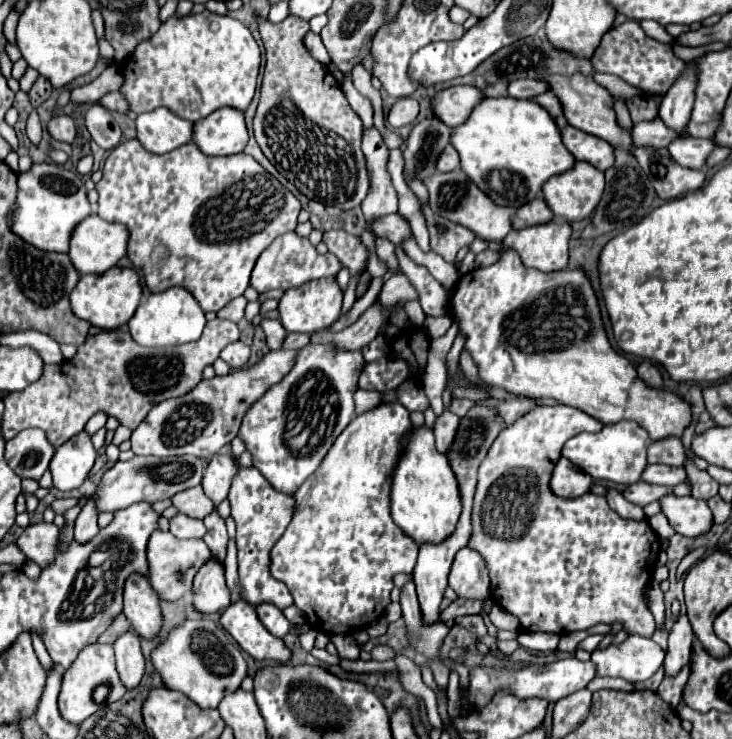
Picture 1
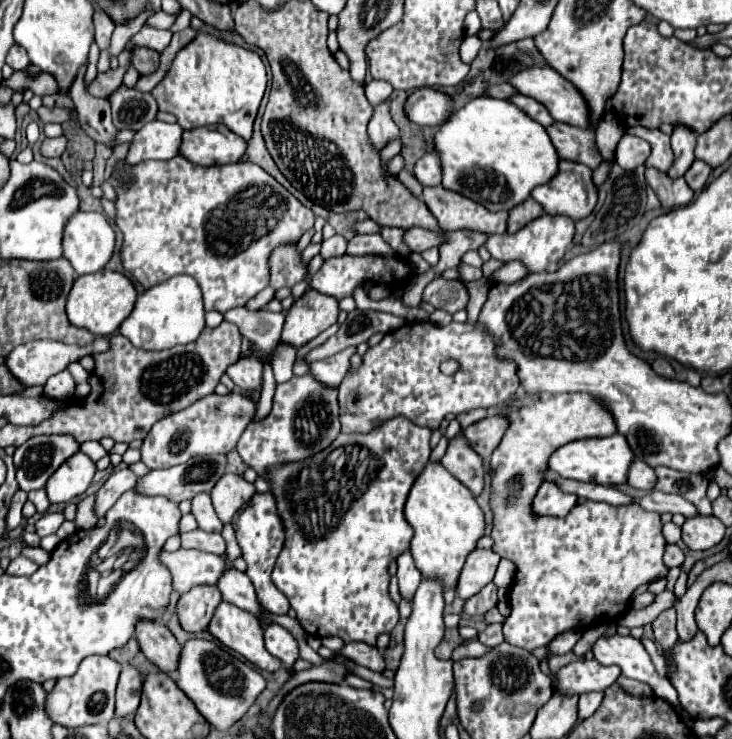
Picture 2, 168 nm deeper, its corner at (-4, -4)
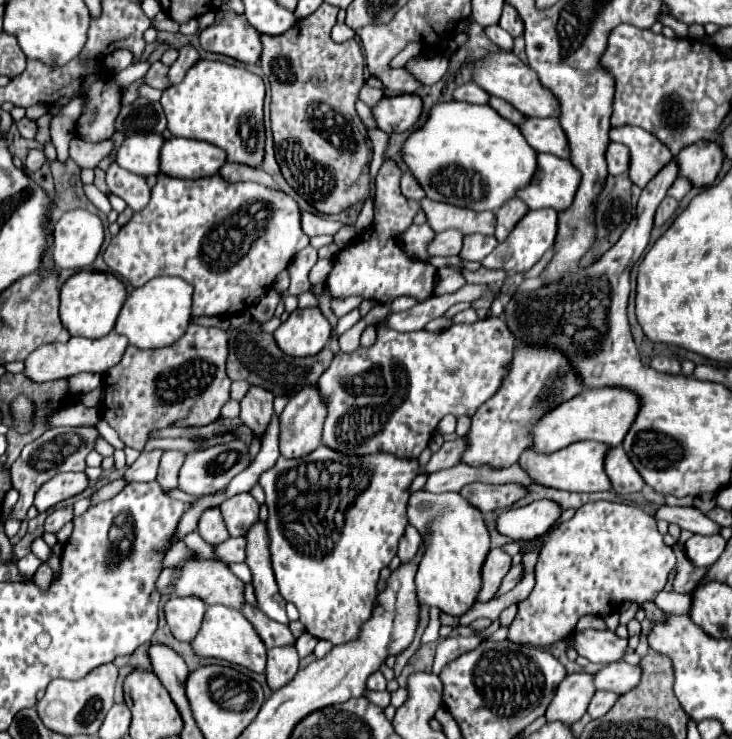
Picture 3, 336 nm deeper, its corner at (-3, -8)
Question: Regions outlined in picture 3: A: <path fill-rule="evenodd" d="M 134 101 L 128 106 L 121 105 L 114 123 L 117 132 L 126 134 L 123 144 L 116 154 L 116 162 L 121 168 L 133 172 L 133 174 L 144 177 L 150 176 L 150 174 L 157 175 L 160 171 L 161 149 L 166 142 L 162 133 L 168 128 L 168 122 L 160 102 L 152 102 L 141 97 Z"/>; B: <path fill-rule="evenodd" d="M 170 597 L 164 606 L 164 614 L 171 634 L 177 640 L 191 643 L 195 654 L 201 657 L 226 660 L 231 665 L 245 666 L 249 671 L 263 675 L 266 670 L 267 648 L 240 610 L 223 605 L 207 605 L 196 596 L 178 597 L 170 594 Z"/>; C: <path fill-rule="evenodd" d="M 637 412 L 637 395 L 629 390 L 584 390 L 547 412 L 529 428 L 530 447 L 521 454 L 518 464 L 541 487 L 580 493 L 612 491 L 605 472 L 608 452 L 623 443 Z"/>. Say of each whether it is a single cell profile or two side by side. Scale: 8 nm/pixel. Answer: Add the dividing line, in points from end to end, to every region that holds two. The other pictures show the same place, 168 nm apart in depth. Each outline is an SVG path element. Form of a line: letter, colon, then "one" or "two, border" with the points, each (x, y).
A: two, border (161, 134), (156, 132), (134, 133), (126, 137)
B: two, border (208, 605), (196, 634), (189, 642)
C: two, border (530, 447), (539, 453), (550, 453), (582, 439), (604, 441), (611, 447)

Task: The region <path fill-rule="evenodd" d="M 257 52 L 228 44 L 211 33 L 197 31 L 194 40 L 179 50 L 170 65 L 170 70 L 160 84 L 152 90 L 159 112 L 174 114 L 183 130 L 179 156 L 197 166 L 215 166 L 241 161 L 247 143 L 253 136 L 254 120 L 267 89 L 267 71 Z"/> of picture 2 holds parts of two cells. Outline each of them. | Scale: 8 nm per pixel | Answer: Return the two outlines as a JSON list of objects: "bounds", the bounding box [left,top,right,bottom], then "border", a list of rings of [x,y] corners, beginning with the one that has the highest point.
[{"bounds":[151,31,268,143],"border":[[[197,31],[194,40],[177,52],[166,77],[155,86],[151,93],[158,103],[159,112],[174,114],[178,119],[177,124],[183,131],[198,127],[223,125],[226,126],[227,130],[231,130],[248,143],[253,136],[252,126],[254,126],[260,102],[262,102],[267,89],[268,78],[264,65],[257,52],[232,43],[228,44],[211,33]]]},{"bounds":[179,125,247,166],"border":[[[223,125],[185,130],[179,147],[179,156],[197,166],[215,166],[241,161],[247,143]]]}]

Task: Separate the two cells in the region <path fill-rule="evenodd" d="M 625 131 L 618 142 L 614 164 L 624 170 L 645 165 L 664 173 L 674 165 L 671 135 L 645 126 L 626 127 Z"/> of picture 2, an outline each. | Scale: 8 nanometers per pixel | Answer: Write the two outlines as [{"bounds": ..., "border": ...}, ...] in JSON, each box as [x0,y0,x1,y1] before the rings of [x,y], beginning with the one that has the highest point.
[{"bounds":[625,126,674,172],"border":[[[633,126],[625,128],[625,135],[642,138],[650,144],[650,155],[645,167],[666,172],[674,165],[674,153],[670,145],[671,135],[666,135],[660,129],[645,128],[645,126]]]},{"bounds":[614,135,650,170],"border":[[[624,135],[618,142],[615,151],[614,164],[624,170],[634,170],[637,166],[645,165],[650,155],[650,144],[632,135]]]}]

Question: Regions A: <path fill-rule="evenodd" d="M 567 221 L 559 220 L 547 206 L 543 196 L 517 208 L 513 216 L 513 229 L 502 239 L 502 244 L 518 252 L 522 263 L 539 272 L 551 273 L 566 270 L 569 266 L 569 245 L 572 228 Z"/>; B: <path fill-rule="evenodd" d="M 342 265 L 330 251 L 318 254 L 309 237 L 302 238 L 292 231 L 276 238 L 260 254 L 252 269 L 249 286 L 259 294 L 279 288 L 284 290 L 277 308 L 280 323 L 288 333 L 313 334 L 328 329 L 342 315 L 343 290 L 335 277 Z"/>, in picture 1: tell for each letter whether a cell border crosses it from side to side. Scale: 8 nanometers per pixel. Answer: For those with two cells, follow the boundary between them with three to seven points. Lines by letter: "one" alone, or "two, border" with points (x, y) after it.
A: two, border (555, 218), (546, 223), (531, 225), (523, 229), (513, 229)
B: two, border (334, 277), (327, 276), (309, 280), (293, 288), (287, 288), (284, 291)

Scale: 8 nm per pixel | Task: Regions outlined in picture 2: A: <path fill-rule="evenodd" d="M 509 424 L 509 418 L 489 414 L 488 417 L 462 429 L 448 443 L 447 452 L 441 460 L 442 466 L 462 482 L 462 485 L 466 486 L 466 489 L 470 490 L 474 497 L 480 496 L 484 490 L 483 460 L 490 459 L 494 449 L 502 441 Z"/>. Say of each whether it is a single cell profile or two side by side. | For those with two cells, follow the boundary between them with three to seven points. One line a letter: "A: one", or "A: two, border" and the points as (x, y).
A: two, border (461, 432), (461, 435), (472, 449), (483, 459)

